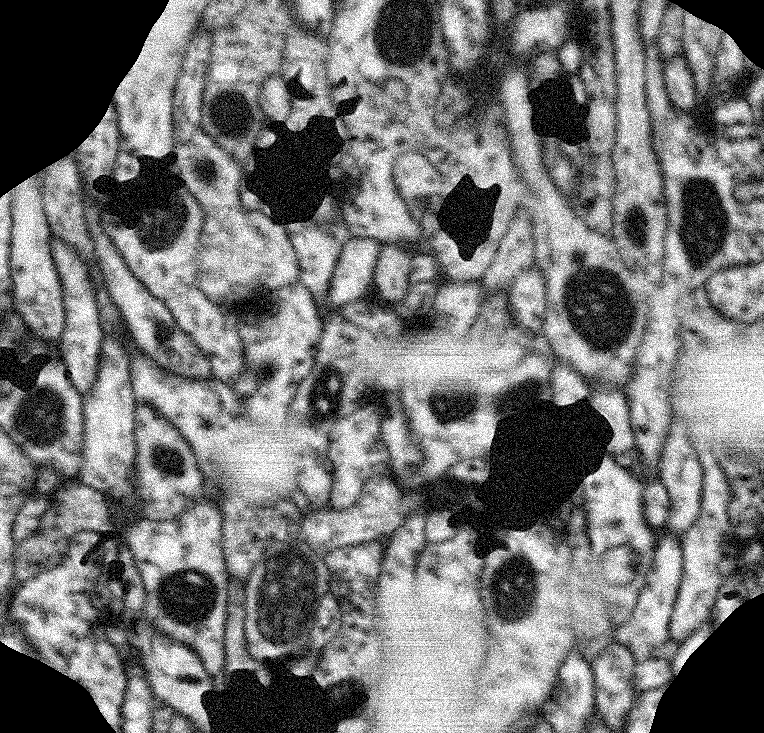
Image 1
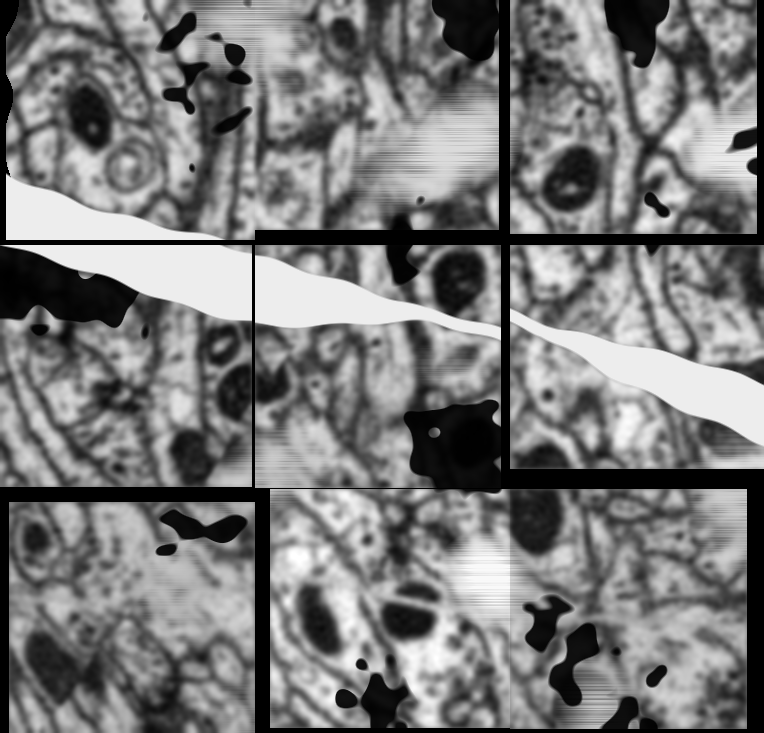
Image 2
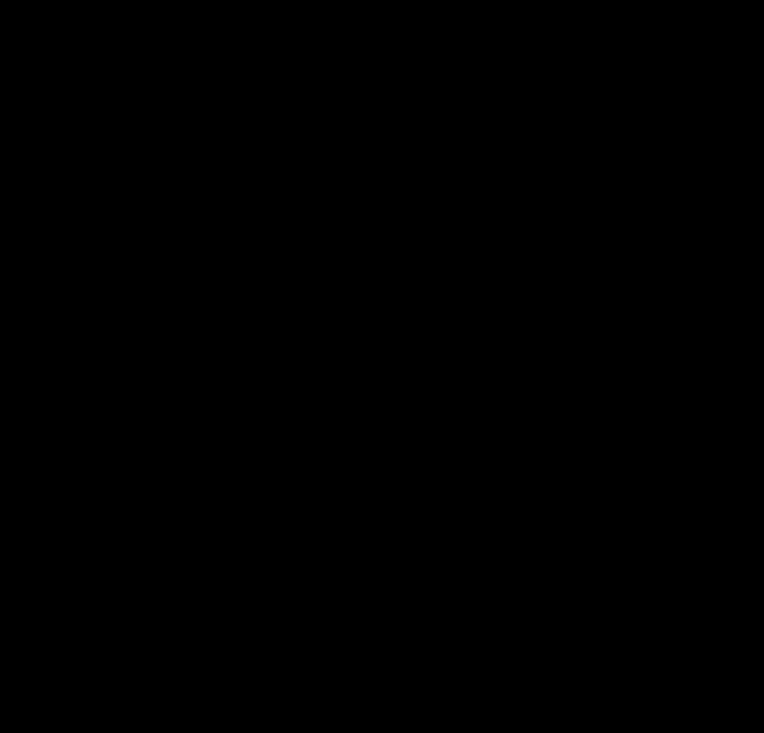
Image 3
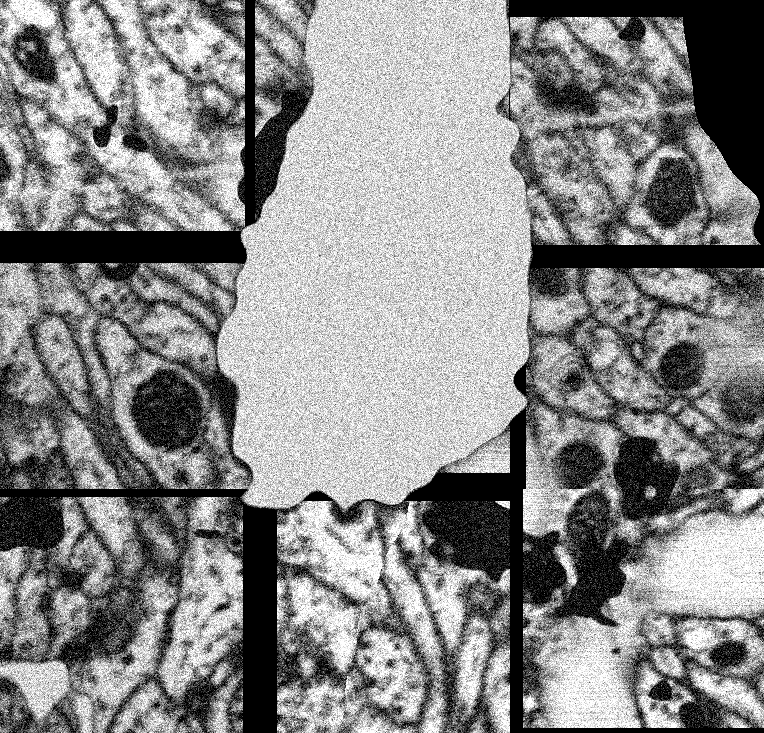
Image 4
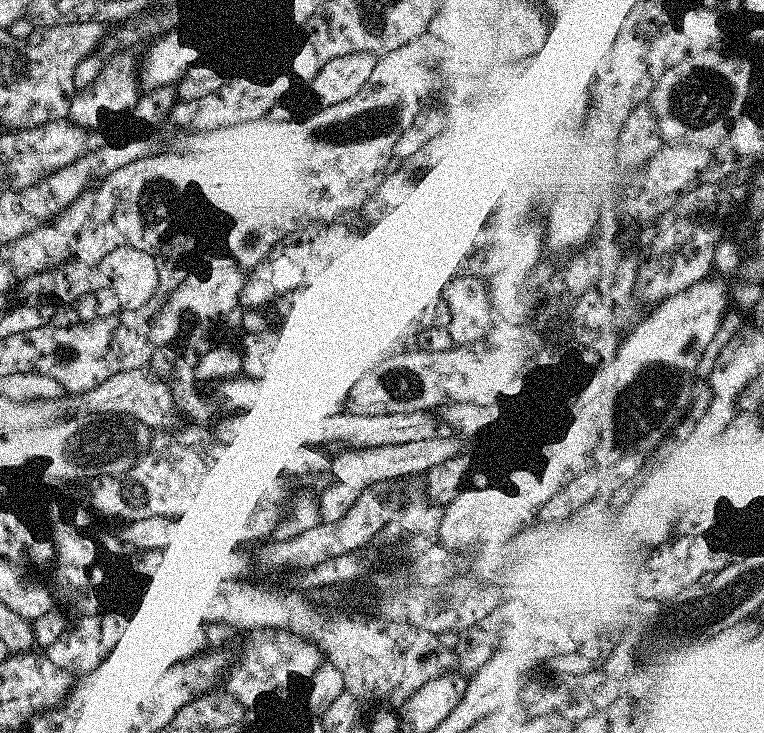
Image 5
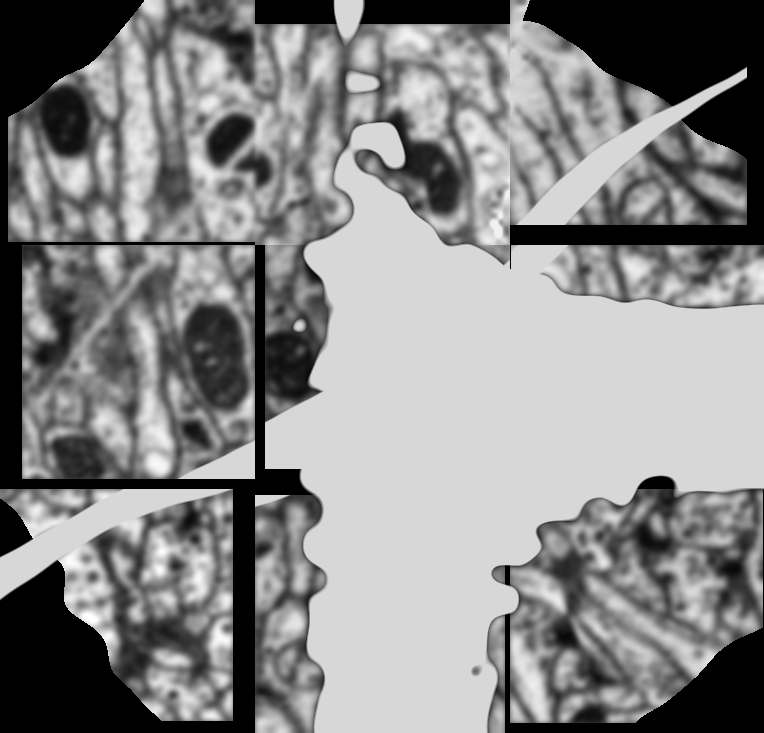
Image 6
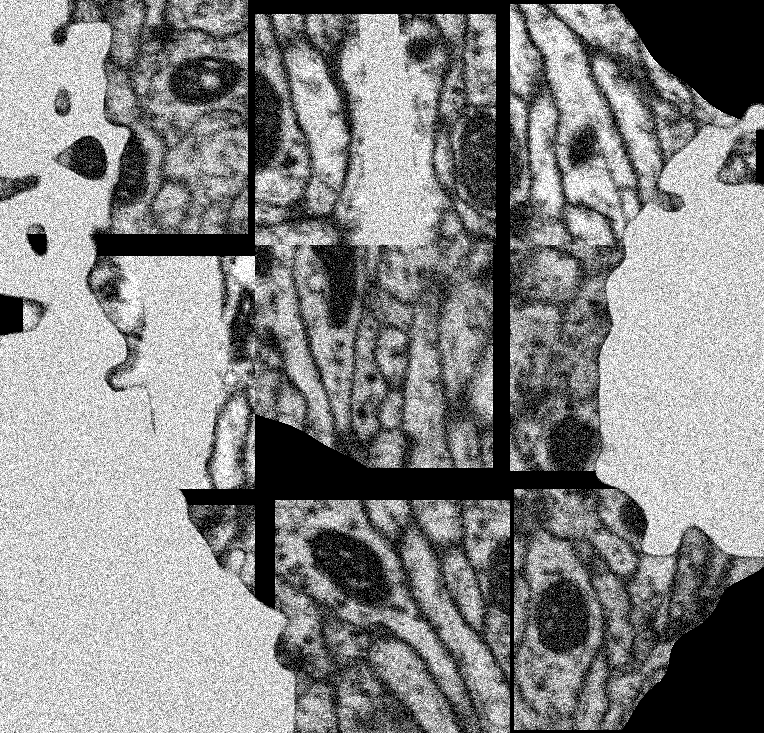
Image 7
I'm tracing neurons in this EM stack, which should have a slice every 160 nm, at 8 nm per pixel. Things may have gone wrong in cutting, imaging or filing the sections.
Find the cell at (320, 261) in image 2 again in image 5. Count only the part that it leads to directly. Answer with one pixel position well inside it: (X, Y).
(342, 494)

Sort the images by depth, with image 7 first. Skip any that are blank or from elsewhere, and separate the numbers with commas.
7, 1, 5, 2, 6, 4

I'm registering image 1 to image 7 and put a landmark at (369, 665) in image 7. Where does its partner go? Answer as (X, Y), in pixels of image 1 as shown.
(184, 322)

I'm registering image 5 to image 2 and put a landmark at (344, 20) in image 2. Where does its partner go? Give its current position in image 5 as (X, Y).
(65, 447)

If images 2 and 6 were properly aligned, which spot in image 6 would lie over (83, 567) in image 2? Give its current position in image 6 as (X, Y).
(83, 406)

